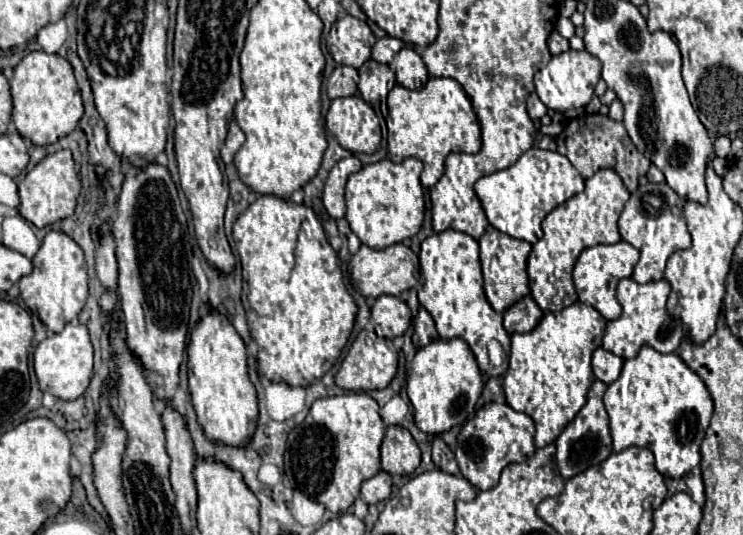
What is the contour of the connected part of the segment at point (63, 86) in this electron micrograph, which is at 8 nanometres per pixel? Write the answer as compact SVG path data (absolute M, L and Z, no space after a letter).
M30 52L16 68L10 80L14 112L12 120L22 138L34 146L50 146L60 138L68 136L84 114L82 98L74 80L74 72L68 60L58 54Z

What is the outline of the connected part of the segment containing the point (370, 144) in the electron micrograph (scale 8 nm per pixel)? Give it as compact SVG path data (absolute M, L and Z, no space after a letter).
M360 96L332 100L326 114L326 128L342 148L354 154L376 152L382 138L376 112Z

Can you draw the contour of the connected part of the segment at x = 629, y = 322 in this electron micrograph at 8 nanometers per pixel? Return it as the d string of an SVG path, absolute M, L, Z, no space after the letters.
M626 278L626 280L620 280L618 284L618 292L616 292L616 298L622 306L622 316L618 320L610 320L608 326L606 326L606 332L604 332L604 338L602 338L602 346L608 350L608 352L614 352L616 356L620 358L634 358L640 350L640 346L652 346L654 350L658 352L674 352L678 348L678 344L682 342L684 338L684 328L682 324L676 320L676 318L670 318L668 312L666 312L666 300L668 300L668 294L670 294L670 284L666 280L658 280L658 282L648 282L648 284L638 284L634 282L632 278Z

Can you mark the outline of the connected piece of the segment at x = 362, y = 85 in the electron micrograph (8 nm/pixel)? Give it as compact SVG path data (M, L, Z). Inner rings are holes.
M368 60L358 70L358 74L360 74L358 90L368 104L380 104L396 84L394 72L390 70L390 66L374 62L374 60Z

